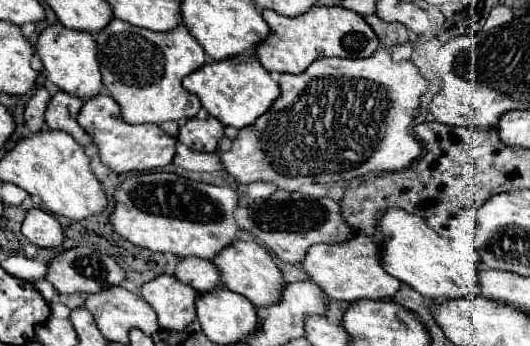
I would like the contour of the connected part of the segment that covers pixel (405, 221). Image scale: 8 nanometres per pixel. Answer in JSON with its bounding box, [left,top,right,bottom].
[378,208,482,300]

